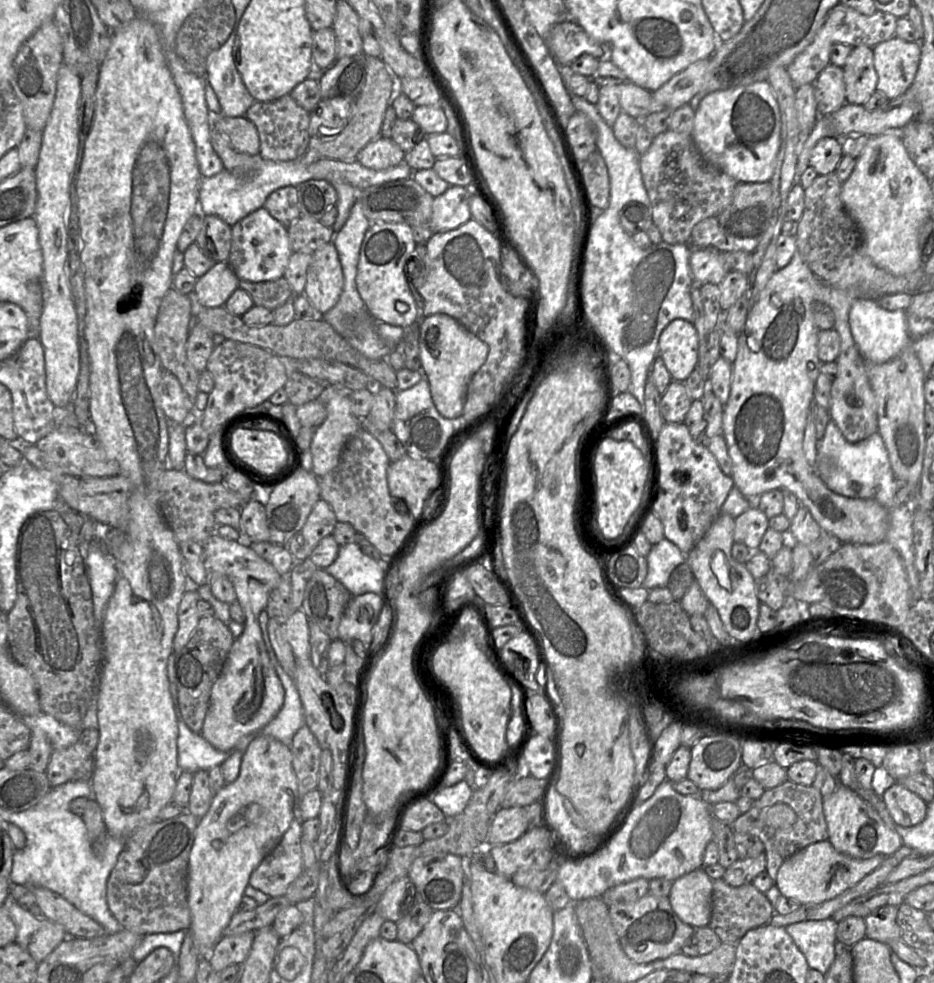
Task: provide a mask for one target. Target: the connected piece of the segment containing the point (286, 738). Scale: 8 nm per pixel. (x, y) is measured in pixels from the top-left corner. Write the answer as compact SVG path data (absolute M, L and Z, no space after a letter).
M266 642L271 663L285 691L284 703L278 714L261 729L261 735L273 737L291 748L295 733L304 725L304 713L296 683L282 668L270 642Z

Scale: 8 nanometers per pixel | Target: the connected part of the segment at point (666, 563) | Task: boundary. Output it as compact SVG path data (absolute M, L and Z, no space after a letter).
M663 538L652 545L646 556L648 571L642 586L648 590L667 587L672 571L686 561L686 555L671 541Z

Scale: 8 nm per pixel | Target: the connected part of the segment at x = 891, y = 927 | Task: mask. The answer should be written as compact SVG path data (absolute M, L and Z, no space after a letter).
M885 905L871 912L864 918L866 937L890 945L890 942L900 938L900 928L897 925L898 906Z

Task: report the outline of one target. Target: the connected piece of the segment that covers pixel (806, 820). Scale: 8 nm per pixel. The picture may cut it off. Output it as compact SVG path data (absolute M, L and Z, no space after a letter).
M787 779L782 784L767 789L751 808L741 814L731 825L734 832L757 836L764 844L765 871L774 886L782 862L806 846L828 840L827 823L823 812L823 797L812 785L805 786Z

